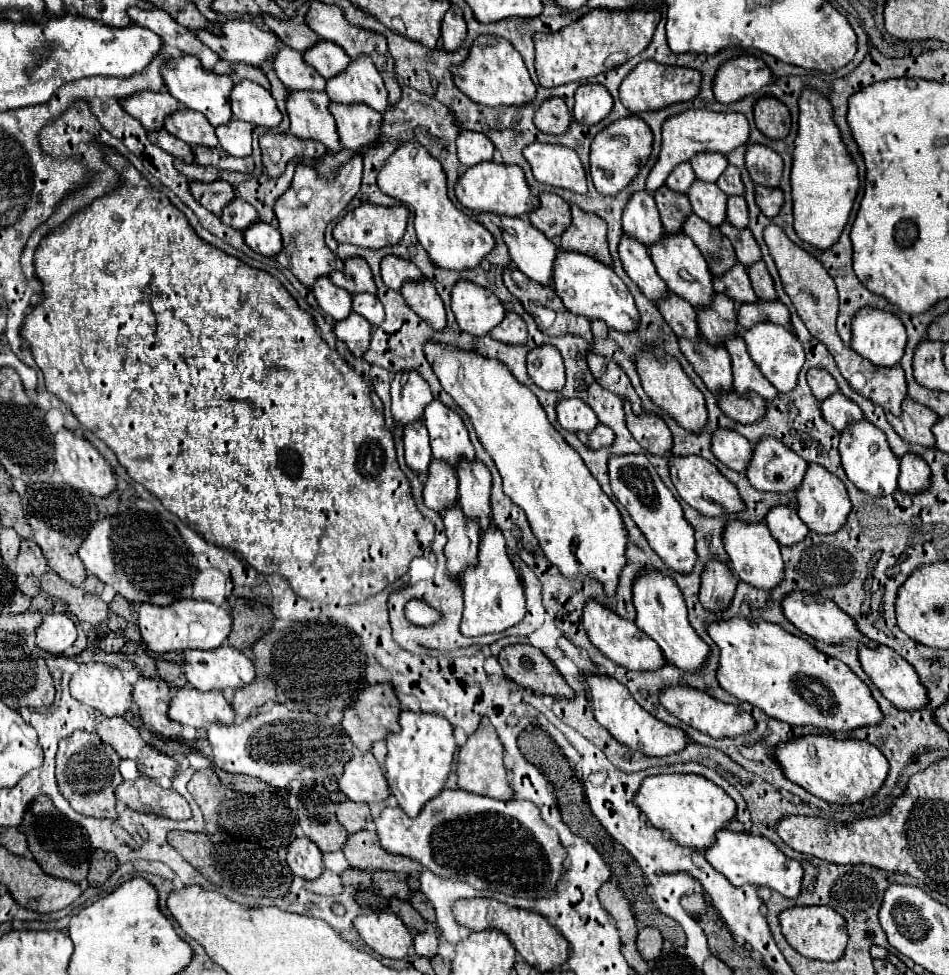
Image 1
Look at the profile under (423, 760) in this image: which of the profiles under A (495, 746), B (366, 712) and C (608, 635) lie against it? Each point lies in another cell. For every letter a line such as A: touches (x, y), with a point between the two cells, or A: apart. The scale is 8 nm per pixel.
A: touches (455, 758)
B: touches (399, 725)
C: apart

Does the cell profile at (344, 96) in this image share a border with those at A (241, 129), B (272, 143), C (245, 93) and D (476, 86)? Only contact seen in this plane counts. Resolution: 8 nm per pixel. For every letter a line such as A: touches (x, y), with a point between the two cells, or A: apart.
A: apart
B: apart
C: apart
D: apart

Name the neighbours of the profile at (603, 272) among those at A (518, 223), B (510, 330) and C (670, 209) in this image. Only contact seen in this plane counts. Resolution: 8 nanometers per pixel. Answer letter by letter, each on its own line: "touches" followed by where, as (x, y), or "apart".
A: touches (552, 265)
B: apart
C: apart

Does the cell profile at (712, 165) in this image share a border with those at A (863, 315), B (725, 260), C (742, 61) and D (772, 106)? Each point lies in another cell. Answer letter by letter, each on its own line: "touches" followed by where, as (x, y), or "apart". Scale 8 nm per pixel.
A: apart
B: apart
C: apart
D: apart

